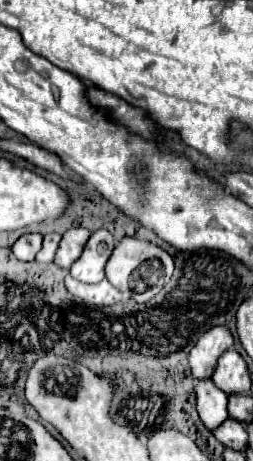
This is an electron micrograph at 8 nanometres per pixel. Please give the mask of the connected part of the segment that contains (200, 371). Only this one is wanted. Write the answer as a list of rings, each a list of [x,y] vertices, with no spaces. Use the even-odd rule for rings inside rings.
[[[214,326],[206,330],[196,346],[190,350],[190,368],[194,378],[210,378],[216,366],[216,360],[224,350],[234,344],[234,336],[228,326]]]

